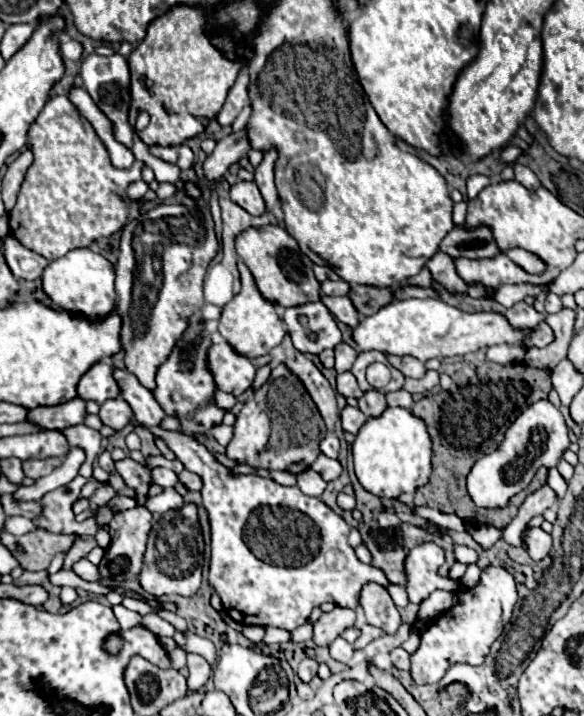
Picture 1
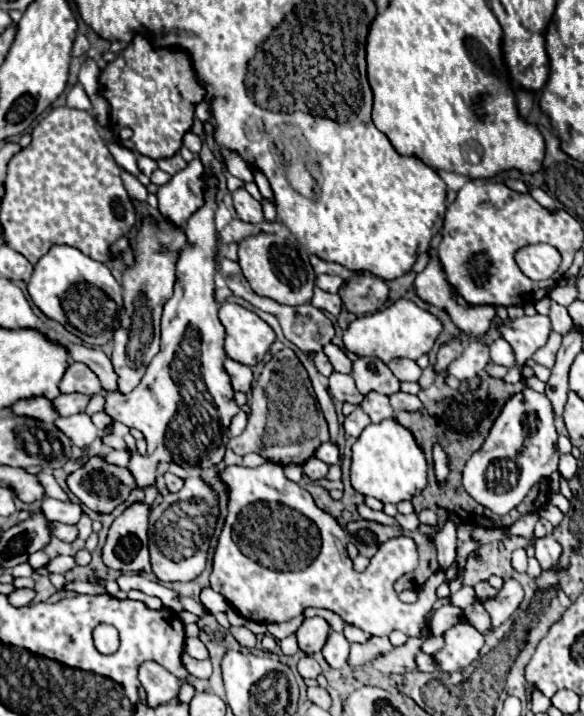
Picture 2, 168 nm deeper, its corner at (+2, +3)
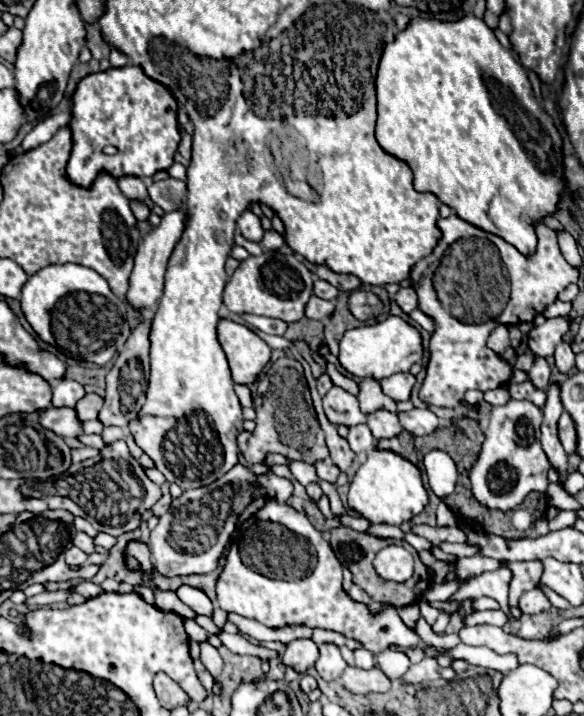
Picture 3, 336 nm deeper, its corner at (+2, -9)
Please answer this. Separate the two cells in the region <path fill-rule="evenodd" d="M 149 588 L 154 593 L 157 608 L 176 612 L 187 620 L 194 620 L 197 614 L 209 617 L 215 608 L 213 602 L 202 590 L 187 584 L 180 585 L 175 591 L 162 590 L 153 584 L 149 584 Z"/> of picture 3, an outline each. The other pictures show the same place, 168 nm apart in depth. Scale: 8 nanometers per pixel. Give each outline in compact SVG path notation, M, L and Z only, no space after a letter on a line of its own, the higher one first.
M149 584L149 588L151 588L154 593L154 600L156 600L155 606L157 608L164 611L176 612L176 614L187 620L194 620L196 618L196 612L191 610L187 604L183 604L183 602L178 599L178 596L176 596L175 591L162 590L153 584Z
M187 584L180 585L175 590L175 594L183 604L187 604L196 614L203 614L203 616L209 617L212 614L213 608L215 608L210 598L202 590L193 588L193 586Z

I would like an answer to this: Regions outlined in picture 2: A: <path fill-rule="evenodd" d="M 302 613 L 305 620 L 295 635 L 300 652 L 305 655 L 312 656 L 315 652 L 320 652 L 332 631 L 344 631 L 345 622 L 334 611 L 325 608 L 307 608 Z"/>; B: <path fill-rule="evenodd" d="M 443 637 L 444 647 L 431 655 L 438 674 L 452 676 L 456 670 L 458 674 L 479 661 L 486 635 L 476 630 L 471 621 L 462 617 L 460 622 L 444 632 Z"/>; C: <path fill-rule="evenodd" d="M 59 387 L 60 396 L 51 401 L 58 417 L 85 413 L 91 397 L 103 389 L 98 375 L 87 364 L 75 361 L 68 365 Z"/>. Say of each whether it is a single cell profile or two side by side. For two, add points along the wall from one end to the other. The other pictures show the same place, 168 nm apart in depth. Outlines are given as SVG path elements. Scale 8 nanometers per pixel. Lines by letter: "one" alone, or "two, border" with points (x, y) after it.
A: two, border (305, 618), (320, 615), (333, 630)
B: one
C: two, border (61, 393), (78, 392), (91, 396)

